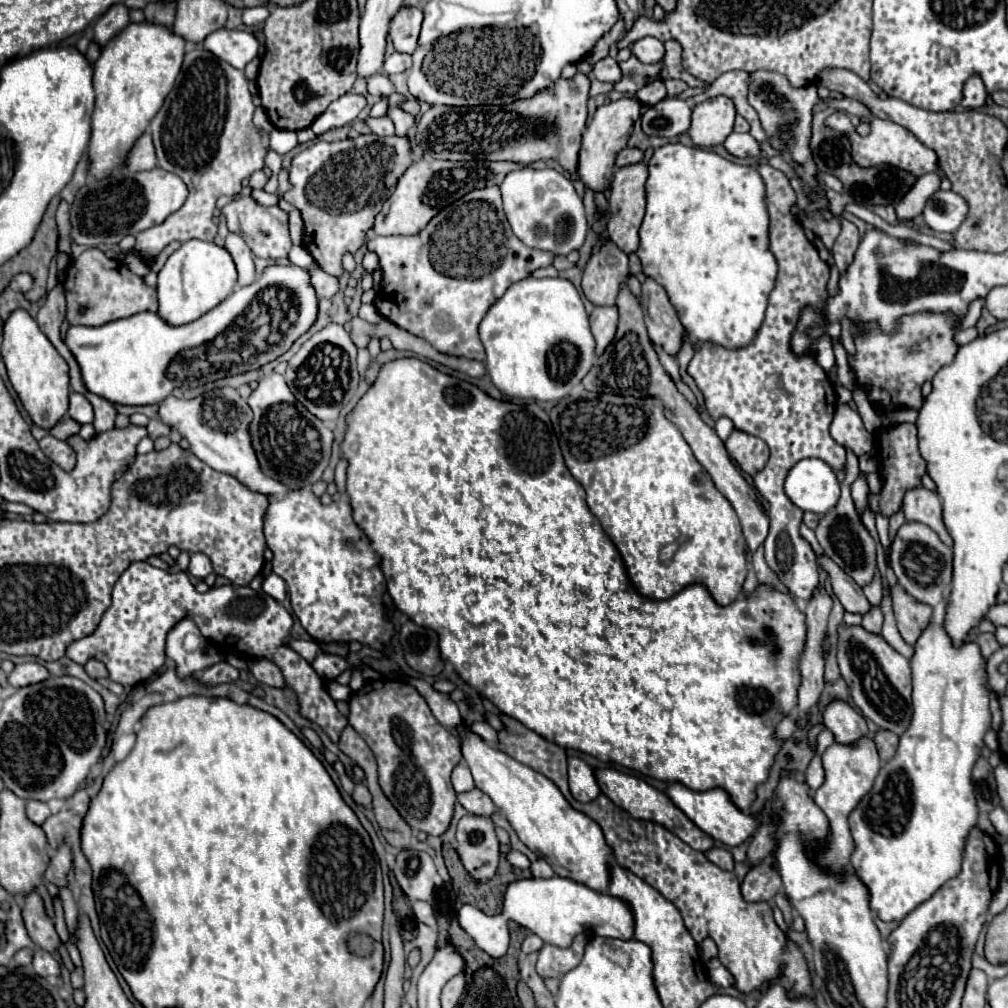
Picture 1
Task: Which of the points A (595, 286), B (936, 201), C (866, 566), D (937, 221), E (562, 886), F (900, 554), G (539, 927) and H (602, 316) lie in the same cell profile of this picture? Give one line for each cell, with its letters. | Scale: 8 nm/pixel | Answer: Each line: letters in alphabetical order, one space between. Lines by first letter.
A
B D
C
E G
F
H

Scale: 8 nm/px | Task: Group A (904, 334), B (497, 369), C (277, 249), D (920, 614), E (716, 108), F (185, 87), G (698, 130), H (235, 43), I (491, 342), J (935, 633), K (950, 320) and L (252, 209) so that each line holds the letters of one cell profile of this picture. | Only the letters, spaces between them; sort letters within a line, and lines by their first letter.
A K
B I
C L
D
E G
F
H
J

